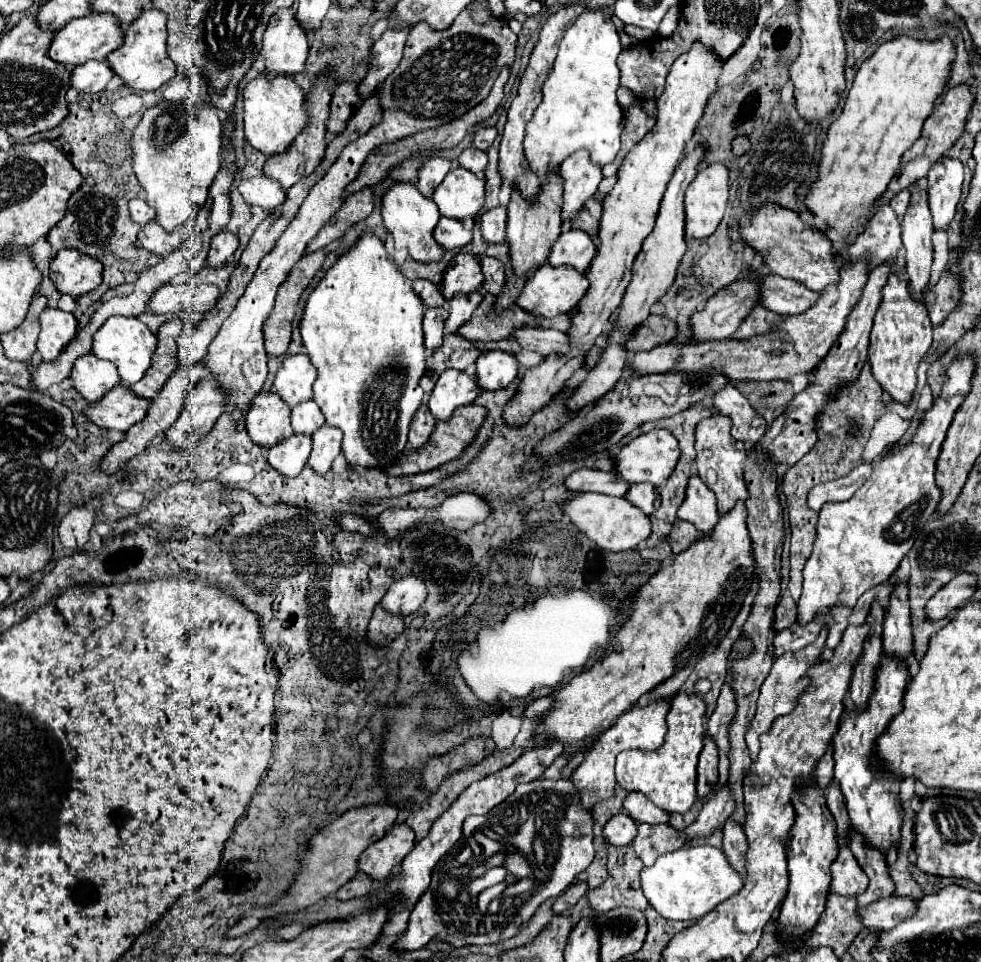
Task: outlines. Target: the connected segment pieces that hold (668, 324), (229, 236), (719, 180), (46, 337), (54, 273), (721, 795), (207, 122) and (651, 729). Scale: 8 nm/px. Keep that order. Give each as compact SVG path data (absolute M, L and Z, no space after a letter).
M650 315L646 323L640 323L638 331L634 331L634 339L626 343L626 351L630 351L630 355L634 355L634 351L650 351L662 343L668 343L674 335L676 335L674 321L666 317Z
M220 231L212 239L212 245L210 245L208 267L214 269L214 271L224 269L236 249L238 249L238 237L234 233L230 233L230 231Z
M712 163L700 169L696 179L686 189L686 237L710 237L728 203L728 169L722 163Z
M44 309L40 315L42 331L38 337L38 351L44 361L54 361L66 343L74 337L74 331L78 329L78 319L72 313L60 311L60 309Z
M62 249L50 263L50 277L60 293L80 297L102 283L102 263L74 249Z
M728 787L720 789L700 811L696 821L688 825L686 829L680 831L684 839L700 839L700 837L710 837L712 831L720 825L726 823L730 813L734 811L734 801L728 791Z
M160 101L144 111L138 123L134 147L134 173L146 191L146 203L154 207L156 221L164 231L174 231L194 219L208 199L208 189L220 169L222 121L218 109L192 103Z
M652 701L644 709L630 709L618 717L618 721L608 727L588 749L582 765L572 773L572 783L580 793L580 803L584 809L592 809L596 803L606 801L614 795L618 781L614 777L614 763L616 755L624 749L658 749L664 743L666 735L666 701Z

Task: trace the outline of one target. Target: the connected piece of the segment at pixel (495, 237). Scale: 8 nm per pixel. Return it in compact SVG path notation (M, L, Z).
M496 207L488 213L484 213L482 219L480 219L480 229L482 229L482 237L490 245L502 243L504 241L504 229L506 229L506 209Z

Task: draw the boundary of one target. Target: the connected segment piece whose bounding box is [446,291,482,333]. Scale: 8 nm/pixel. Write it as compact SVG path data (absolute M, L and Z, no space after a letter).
M478 291L470 295L456 295L450 301L450 315L446 319L446 331L456 333L458 327L468 323L472 319L472 311L478 307L480 301L482 301L482 295Z

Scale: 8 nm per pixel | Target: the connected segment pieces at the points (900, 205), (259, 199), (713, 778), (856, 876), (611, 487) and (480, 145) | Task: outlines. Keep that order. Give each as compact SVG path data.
M900 191L892 201L890 201L890 207L896 211L896 215L898 215L898 219L902 219L904 217L904 213L906 213L906 207L910 205L910 191Z
M266 175L254 177L254 179L242 179L238 183L238 191L242 193L244 201L248 205L258 205L262 209L274 211L282 205L282 199L286 199L286 191L280 187L278 181L268 179Z
M706 735L698 761L698 797L706 797L716 785L716 781L718 781L718 747L714 747L714 739Z
M840 847L836 861L832 863L832 887L830 891L844 897L858 897L866 891L868 875L862 871L848 847Z
M580 469L574 471L566 481L564 481L568 491L594 491L594 493L604 493L604 495L626 495L628 483L622 481L614 471L604 473L596 469Z
M484 127L484 129L478 129L476 135L474 135L474 147L476 149L482 149L482 151L488 151L490 145L494 143L496 139L496 127Z

